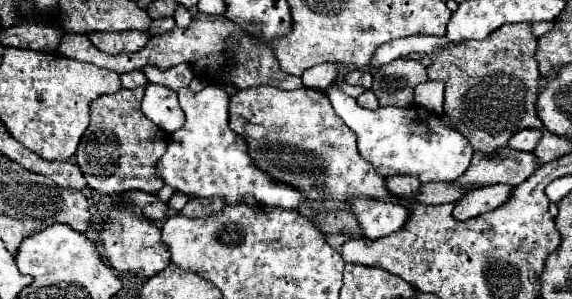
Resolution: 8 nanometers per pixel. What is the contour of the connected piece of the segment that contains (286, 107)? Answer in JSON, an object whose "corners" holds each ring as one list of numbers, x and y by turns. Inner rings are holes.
{"corners":[[258,86,250,90,238,90,230,96,228,124,238,136,248,144,248,154,252,156,256,168,266,170,266,174,276,182,286,182,288,186,298,186,308,198,338,198,346,196,386,200,392,204,446,204,458,202,466,192,474,188,454,188,452,182,422,184,418,196,410,200,396,198,388,192,386,180,378,176,378,170,366,162,358,148,354,132,342,122,334,112,328,94,312,88,298,90,278,90,272,86]]}

